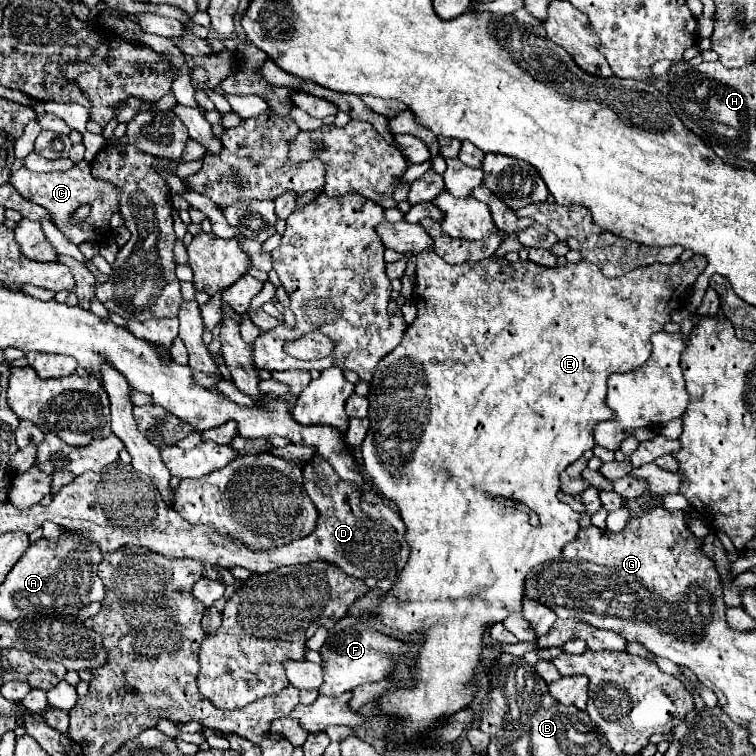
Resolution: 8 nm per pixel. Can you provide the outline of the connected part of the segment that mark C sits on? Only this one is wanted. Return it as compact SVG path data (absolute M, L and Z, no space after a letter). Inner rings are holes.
M83 159L77 165L73 165L69 171L51 171L51 173L33 173L25 167L11 173L9 183L15 187L15 191L25 197L31 203L43 205L51 215L53 223L59 227L59 231L75 245L91 241L91 243L105 243L113 237L113 231L109 229L109 219L113 213L117 213L117 187L109 187L109 183L93 179L91 165ZM91 205L91 213L81 223L73 223L71 215L81 207Z

